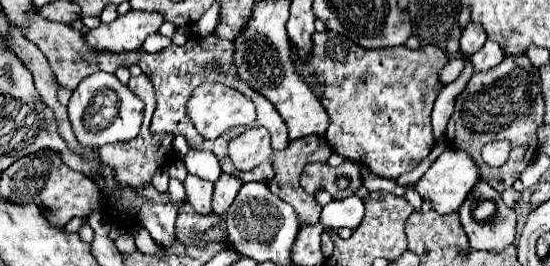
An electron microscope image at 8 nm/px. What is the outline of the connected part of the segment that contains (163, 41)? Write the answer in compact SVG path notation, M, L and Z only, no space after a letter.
M152 34L145 39L142 49L148 53L154 53L163 50L171 43L172 40L169 37L162 36L160 34Z

